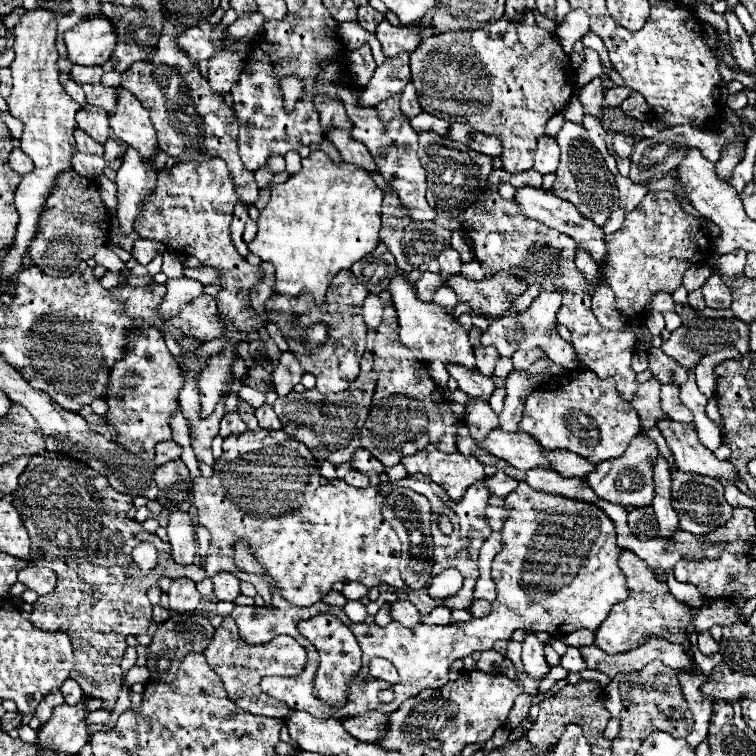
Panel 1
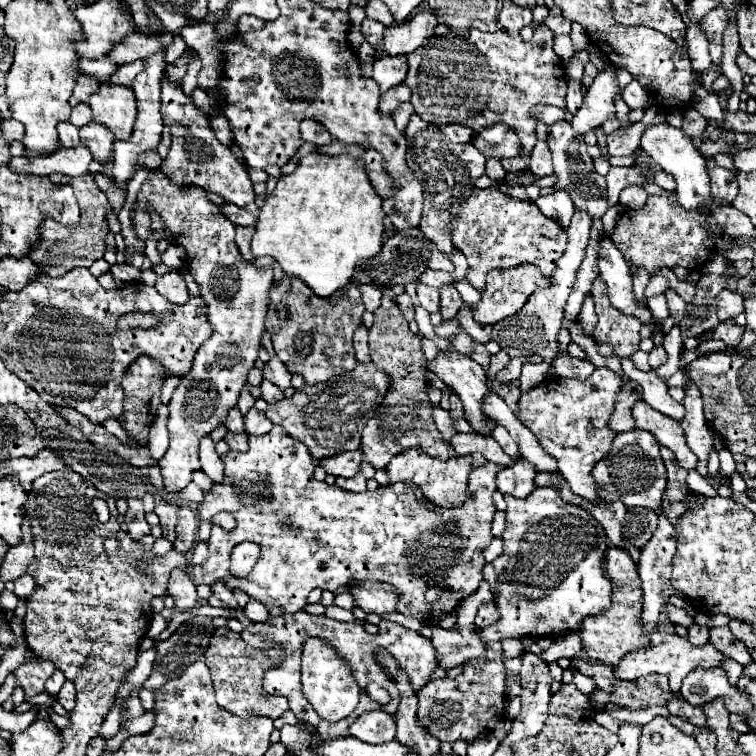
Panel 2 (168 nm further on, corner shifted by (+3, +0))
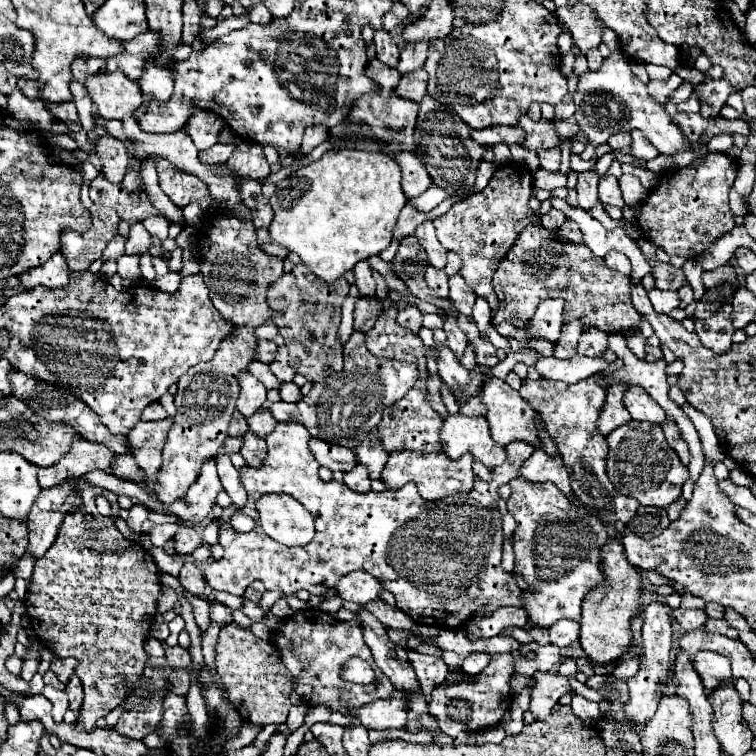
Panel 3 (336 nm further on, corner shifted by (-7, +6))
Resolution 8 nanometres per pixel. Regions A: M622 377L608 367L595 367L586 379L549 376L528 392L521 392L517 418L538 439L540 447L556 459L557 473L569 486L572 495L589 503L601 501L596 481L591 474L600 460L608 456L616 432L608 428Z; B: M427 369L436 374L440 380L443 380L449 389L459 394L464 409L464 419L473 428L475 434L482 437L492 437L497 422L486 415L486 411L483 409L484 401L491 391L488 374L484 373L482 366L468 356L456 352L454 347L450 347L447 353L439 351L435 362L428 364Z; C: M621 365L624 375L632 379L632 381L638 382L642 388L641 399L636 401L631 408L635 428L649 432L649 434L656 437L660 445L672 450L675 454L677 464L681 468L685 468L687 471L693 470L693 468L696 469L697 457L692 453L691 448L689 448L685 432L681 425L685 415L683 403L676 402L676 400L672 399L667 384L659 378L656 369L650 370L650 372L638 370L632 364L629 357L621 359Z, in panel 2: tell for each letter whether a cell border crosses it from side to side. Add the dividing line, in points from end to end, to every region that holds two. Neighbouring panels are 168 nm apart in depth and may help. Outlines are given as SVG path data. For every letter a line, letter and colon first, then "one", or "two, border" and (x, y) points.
A: one
B: one
C: two, border (641, 399), (645, 400), (656, 410), (680, 423)

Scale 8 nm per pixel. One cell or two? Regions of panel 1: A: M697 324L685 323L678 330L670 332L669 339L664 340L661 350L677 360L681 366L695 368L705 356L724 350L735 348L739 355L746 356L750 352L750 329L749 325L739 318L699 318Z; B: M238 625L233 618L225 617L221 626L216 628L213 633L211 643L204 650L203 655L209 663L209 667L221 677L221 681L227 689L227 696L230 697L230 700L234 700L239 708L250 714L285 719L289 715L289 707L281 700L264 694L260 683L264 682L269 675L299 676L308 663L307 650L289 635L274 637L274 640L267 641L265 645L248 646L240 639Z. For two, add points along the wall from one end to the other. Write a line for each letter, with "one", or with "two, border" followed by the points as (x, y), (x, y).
A: one
B: one

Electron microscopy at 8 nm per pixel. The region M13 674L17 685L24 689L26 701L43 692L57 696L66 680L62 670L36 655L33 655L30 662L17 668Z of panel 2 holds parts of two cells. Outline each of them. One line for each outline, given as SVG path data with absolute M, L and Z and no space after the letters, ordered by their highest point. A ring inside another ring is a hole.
M33 655L30 662L24 663L13 674L17 685L24 689L26 701L29 701L37 694L45 692L45 682L56 670L54 664Z
M57 669L54 672L54 675L50 676L50 678L48 678L48 681L45 682L45 692L51 696L57 696L65 680L66 676L64 675L64 672Z

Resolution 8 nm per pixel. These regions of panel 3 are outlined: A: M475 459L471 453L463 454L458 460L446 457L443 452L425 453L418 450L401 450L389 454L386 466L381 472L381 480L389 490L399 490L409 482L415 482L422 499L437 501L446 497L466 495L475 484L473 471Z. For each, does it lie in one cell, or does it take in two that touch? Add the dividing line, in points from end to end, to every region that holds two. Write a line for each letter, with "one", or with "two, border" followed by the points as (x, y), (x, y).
A: one

